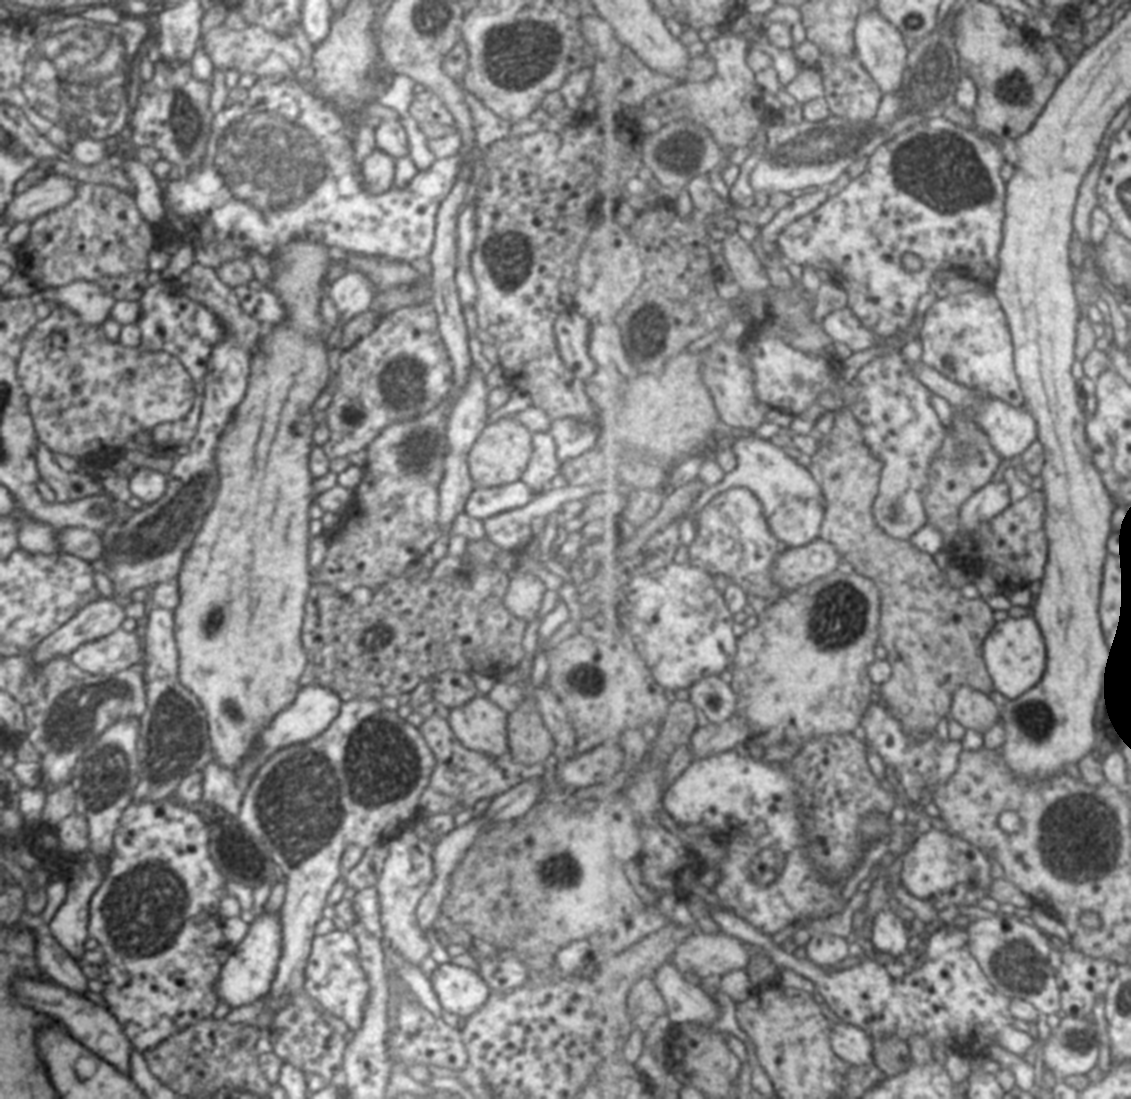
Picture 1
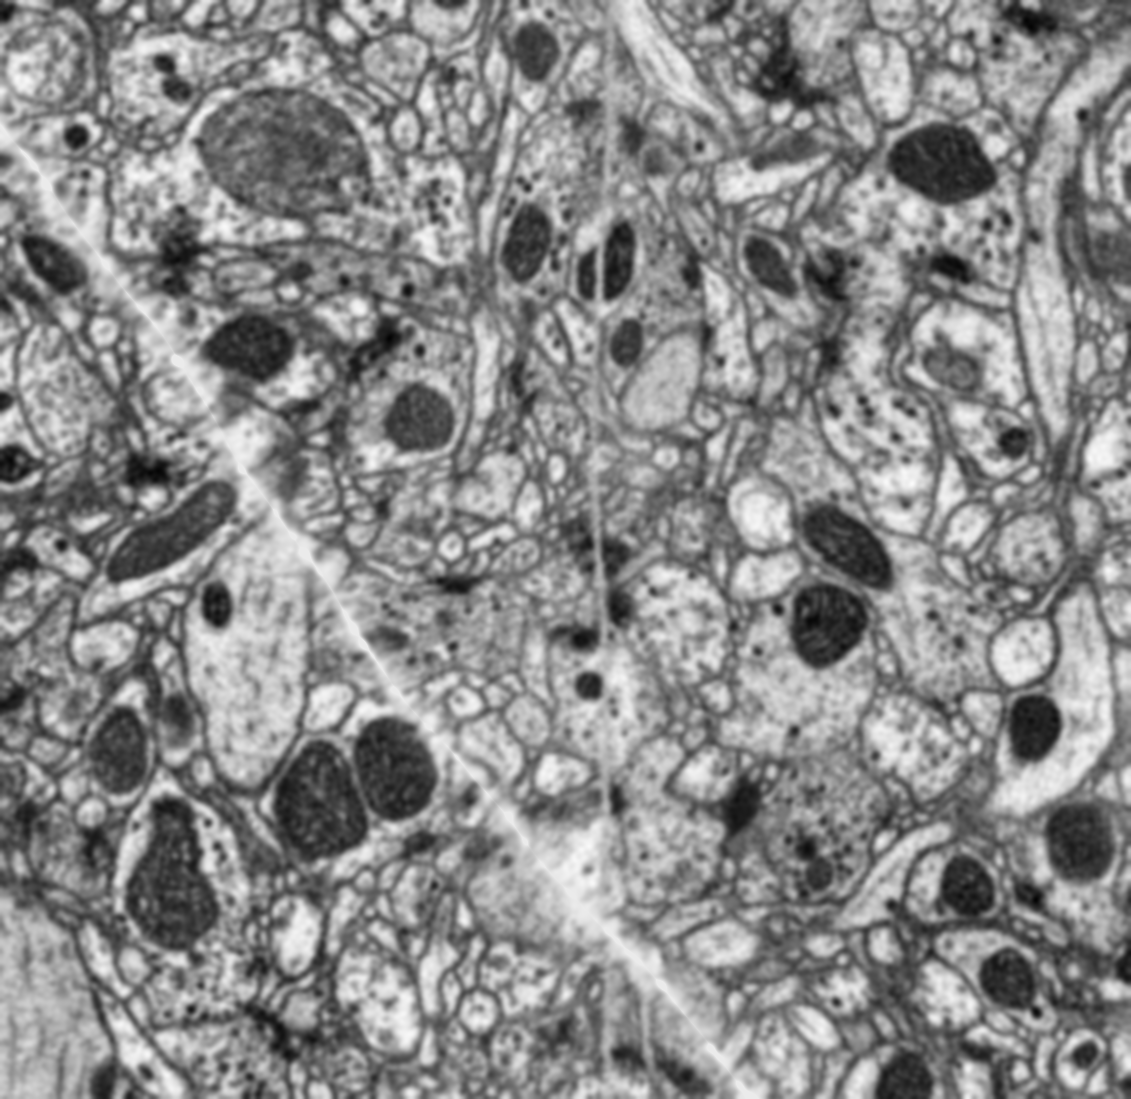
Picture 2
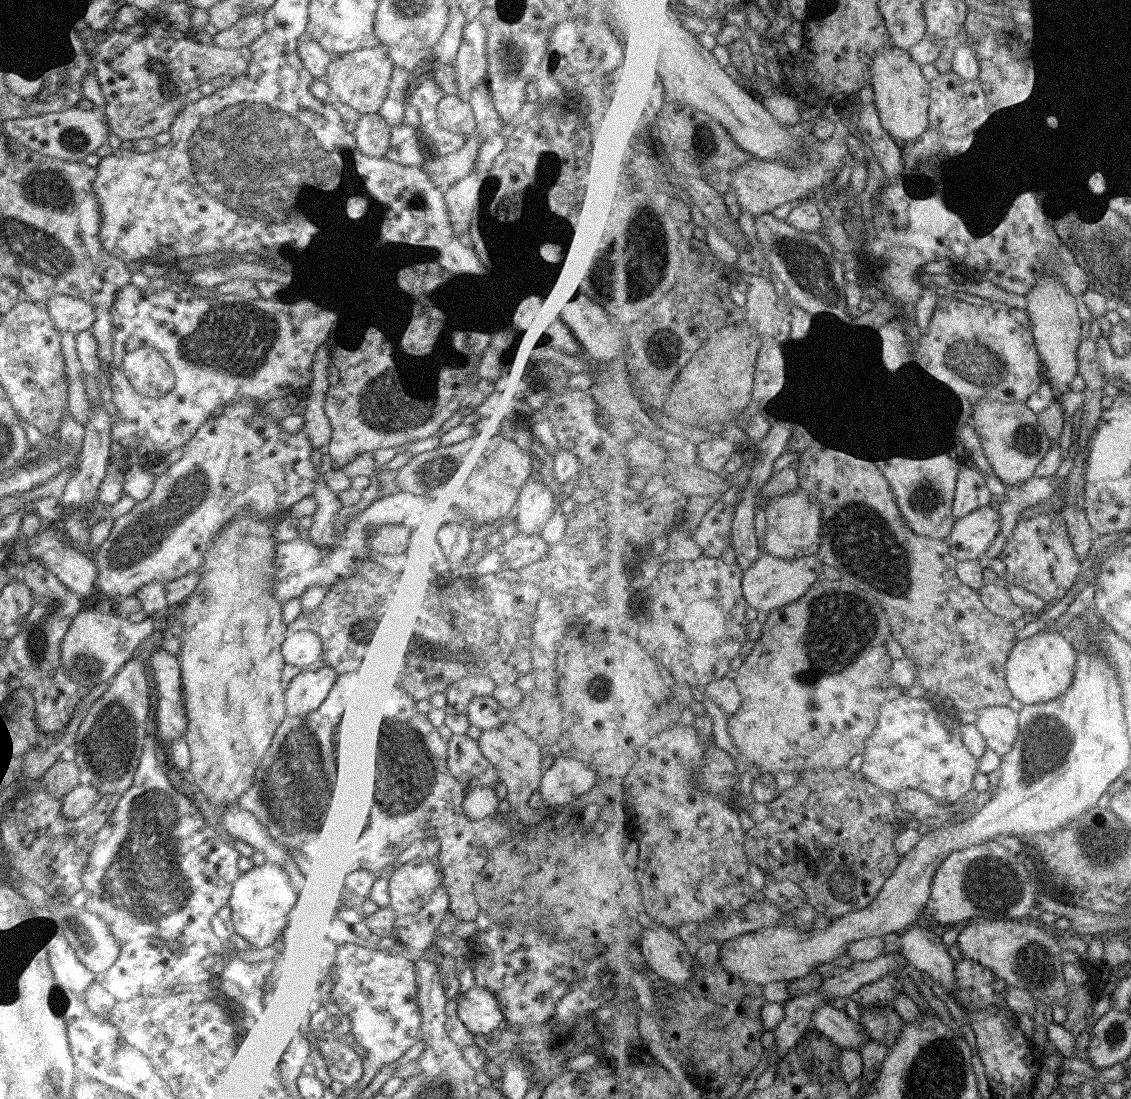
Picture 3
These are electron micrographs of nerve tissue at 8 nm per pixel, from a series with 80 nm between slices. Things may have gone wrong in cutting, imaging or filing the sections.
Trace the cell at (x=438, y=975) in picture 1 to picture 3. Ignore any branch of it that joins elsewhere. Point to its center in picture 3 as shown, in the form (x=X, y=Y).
(x=479, y=1011)

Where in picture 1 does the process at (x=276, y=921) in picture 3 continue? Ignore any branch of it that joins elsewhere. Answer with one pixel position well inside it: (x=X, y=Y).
(x=245, y=978)

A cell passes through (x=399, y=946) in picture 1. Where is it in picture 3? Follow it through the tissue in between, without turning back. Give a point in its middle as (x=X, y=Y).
(x=409, y=888)

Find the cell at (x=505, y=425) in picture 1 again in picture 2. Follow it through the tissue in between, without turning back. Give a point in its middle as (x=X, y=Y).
(x=491, y=489)

